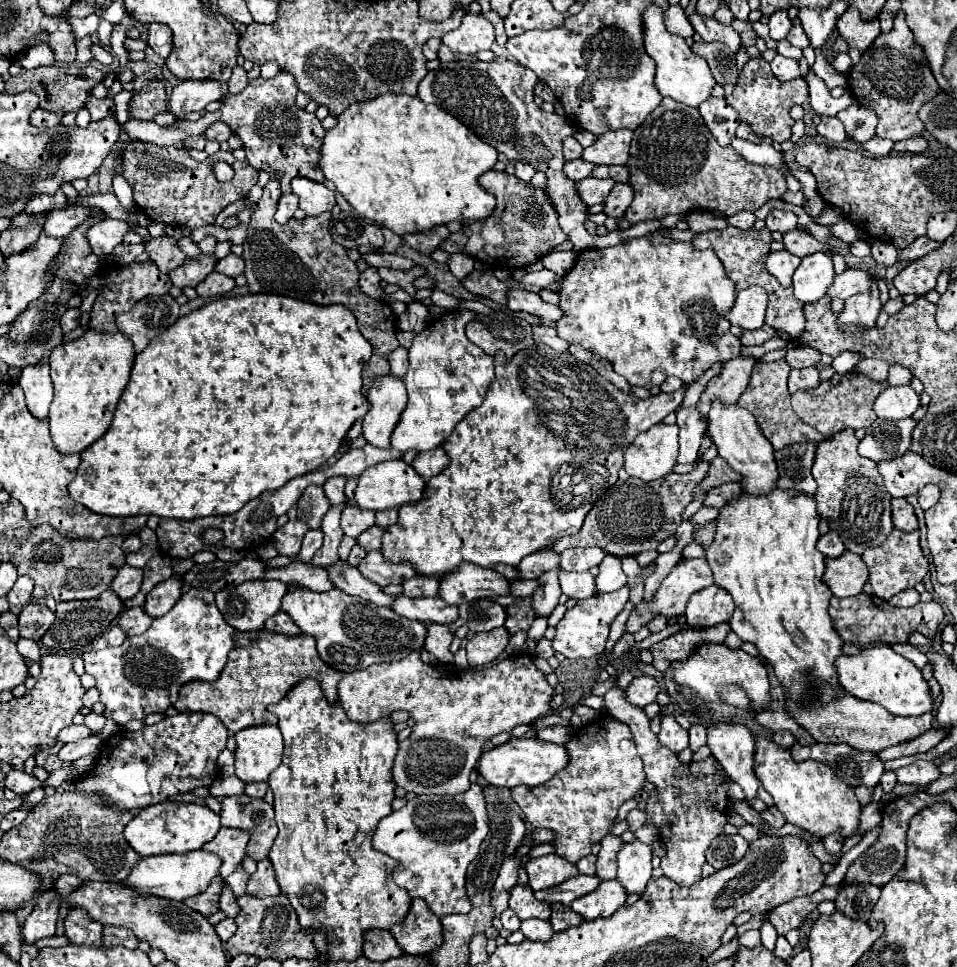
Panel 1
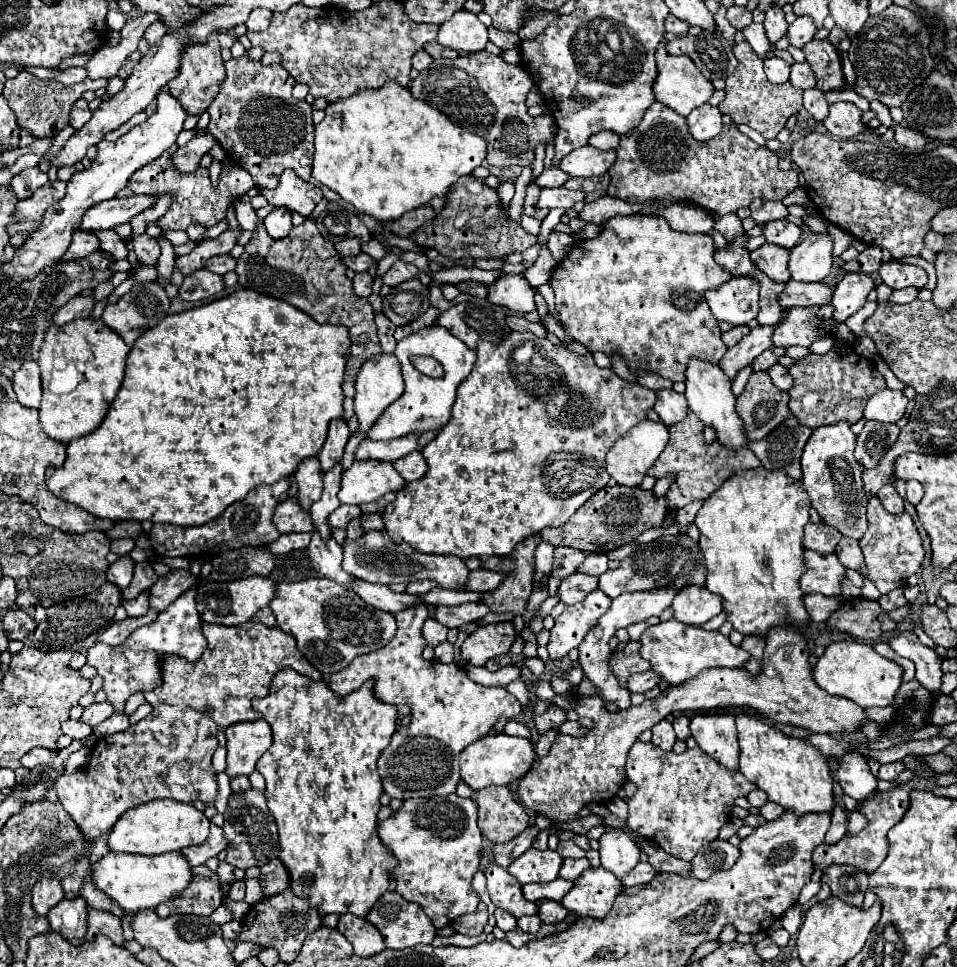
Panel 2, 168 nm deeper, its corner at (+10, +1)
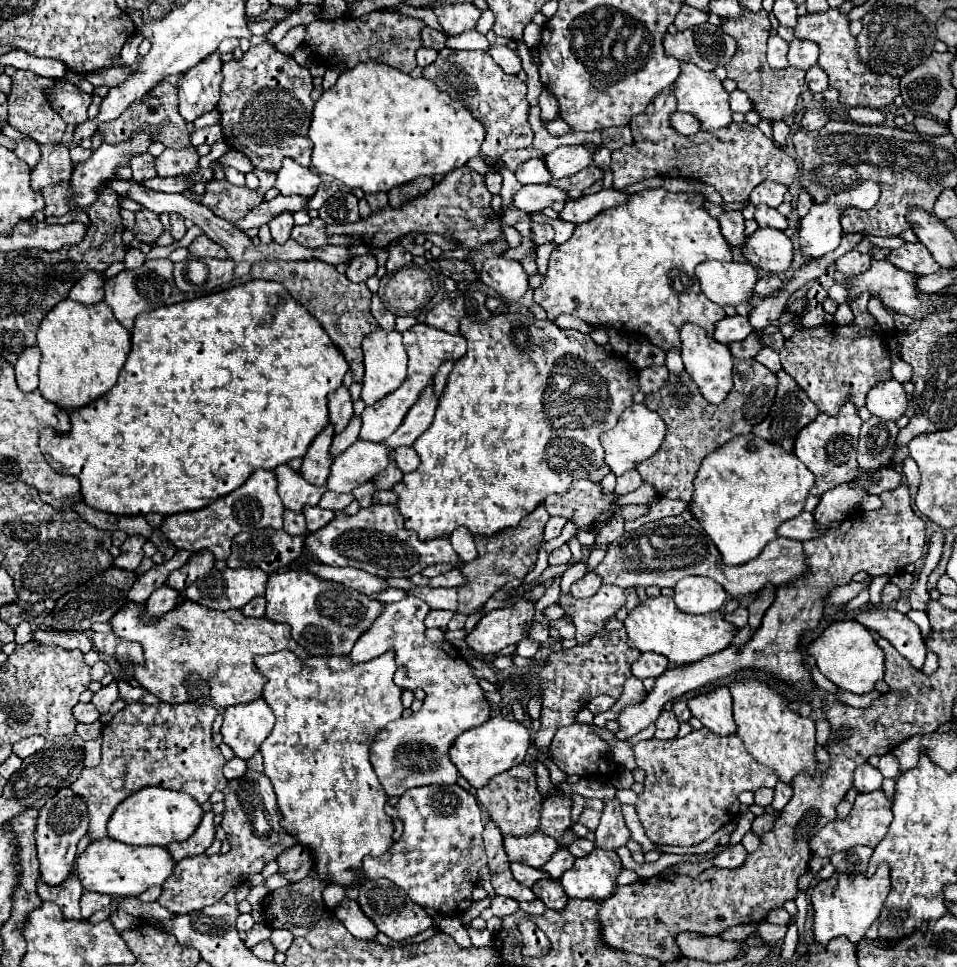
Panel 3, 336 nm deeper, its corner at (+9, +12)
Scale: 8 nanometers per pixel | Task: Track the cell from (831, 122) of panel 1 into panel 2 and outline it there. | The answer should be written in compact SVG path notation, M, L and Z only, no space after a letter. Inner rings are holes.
M818 88L806 90L804 92L804 108L814 116L814 120L818 124L822 124L824 118L828 116L828 102L824 98L824 92L818 90Z

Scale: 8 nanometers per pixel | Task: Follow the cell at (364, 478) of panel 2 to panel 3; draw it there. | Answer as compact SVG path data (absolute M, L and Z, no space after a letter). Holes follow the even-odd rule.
M359 439L347 447L347 451L335 457L325 487L335 493L349 493L355 487L371 481L387 465L389 453L383 443Z

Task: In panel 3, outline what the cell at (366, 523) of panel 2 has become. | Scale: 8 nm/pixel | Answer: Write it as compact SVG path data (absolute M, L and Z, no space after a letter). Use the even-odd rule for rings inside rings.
M379 489L373 495L375 503L385 503L385 505L395 505L397 503L397 495L393 489Z

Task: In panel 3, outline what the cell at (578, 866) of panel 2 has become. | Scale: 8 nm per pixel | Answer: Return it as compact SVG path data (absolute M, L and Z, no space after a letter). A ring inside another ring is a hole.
M563 847L559 851L555 851L555 855L541 867L543 871L547 871L547 875L551 875L553 879L561 879L561 875L573 865L575 857Z

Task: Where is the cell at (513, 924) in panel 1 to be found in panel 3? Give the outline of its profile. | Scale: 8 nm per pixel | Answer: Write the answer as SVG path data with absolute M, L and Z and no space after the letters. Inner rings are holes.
M493 897L491 901L491 911L495 917L505 917L505 915L513 915L519 909L519 903L511 897Z

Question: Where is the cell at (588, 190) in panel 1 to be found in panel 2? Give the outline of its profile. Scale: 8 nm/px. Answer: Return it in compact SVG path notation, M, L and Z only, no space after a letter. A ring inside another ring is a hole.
M564 186L558 188L542 188L536 206L538 208L562 208L562 210L570 210L576 202L584 200L584 192L580 190L566 190Z

